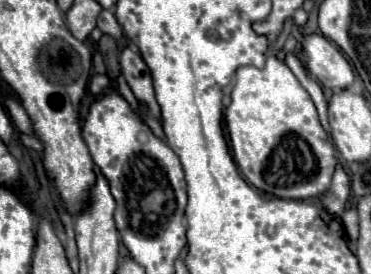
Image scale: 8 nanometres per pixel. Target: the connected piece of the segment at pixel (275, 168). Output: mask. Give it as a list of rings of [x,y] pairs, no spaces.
[[[275,51],[267,53],[263,69],[237,69],[231,105],[225,109],[225,127],[237,167],[259,191],[283,199],[307,199],[329,189],[337,163],[335,147],[317,119],[309,93]]]

